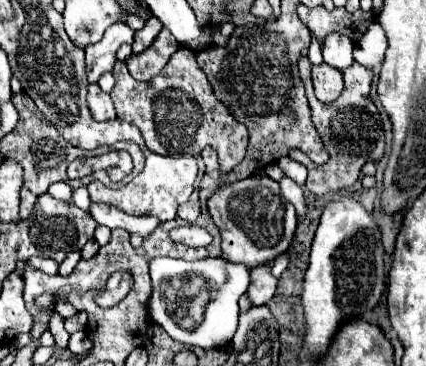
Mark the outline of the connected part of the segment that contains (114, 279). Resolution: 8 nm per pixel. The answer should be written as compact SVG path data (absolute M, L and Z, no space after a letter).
M113 272L111 278L107 280L107 286L103 292L99 292L97 296L97 304L101 308L111 308L115 304L119 304L131 290L133 286L133 280L131 280L131 274L129 272Z

